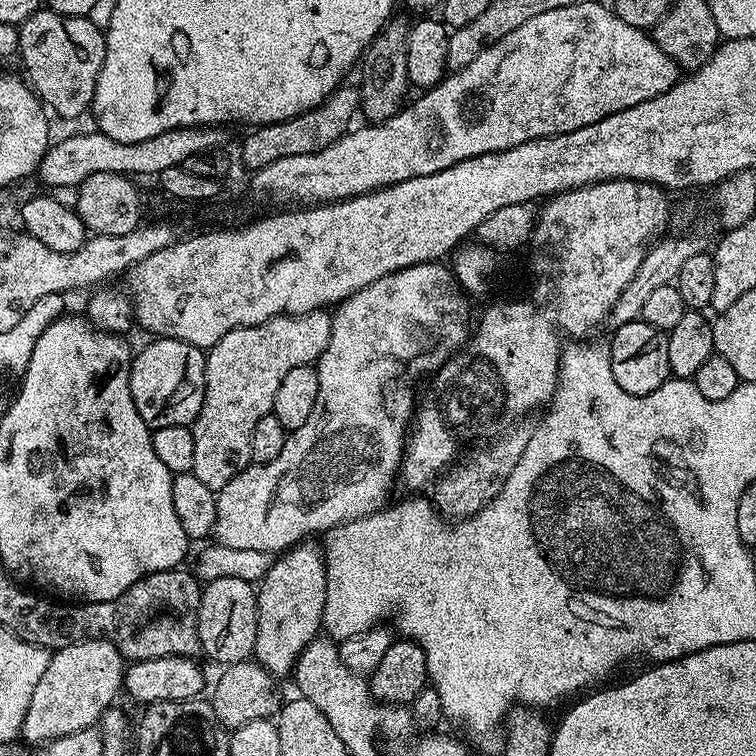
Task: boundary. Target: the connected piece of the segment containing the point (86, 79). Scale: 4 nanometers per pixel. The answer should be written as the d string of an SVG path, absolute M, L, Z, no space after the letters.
M41 7L24 23L19 25L20 51L18 60L24 63L26 79L37 96L53 113L72 120L75 116L87 113L92 106L92 99L96 93L96 83L104 65L104 32L86 16L63 16L52 11L51 8Z

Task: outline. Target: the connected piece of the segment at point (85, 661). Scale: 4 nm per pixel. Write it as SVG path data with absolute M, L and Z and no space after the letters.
M80 640L77 644L55 649L46 674L42 674L38 686L34 686L20 736L36 746L93 727L104 715L104 709L113 707L115 700L112 699L124 683L125 667L120 652L107 640Z

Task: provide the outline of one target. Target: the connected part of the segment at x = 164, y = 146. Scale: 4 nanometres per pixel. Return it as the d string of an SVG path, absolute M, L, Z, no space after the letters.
M186 126L166 130L162 134L154 134L154 138L146 138L142 142L118 142L105 136L99 130L84 132L81 136L68 136L49 147L48 153L42 158L38 169L38 177L49 189L58 186L79 186L90 174L113 172L119 176L141 178L140 176L159 177L162 170L179 168L190 158L190 154L211 152L225 142L225 129L220 126Z

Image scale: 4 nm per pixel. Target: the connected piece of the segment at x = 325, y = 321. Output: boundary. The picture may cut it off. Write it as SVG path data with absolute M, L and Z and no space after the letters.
M327 311L307 312L301 316L285 316L283 314L270 318L261 324L235 328L230 334L223 336L213 348L207 349L204 369L206 370L206 386L204 401L198 418L190 425L194 434L194 466L192 473L212 492L219 492L230 478L234 478L252 463L250 454L250 438L254 435L254 425L258 418L269 415L274 406L274 394L294 366L315 365L320 355L326 350L332 333L332 316Z

